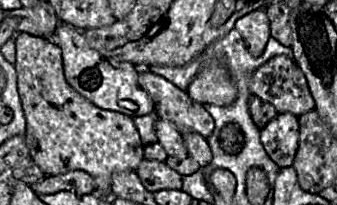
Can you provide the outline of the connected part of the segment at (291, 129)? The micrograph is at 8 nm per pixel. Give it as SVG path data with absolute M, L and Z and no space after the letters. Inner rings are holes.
M278 113L261 129L260 140L267 154L280 168L292 166L299 146L298 116Z

